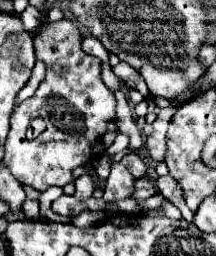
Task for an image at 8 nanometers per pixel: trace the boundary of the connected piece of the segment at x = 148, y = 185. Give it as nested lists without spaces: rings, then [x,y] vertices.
[[[135,180],[135,194],[133,196],[137,202],[143,202],[155,194],[157,194],[157,188],[151,180]]]

